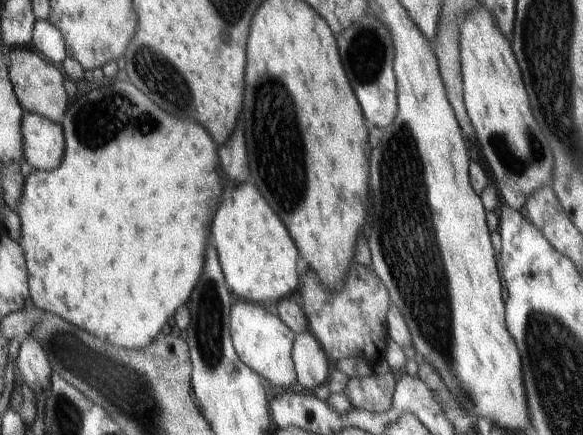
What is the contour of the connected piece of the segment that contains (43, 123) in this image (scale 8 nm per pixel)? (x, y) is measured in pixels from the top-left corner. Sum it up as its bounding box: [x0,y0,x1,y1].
[21,112,66,170]

